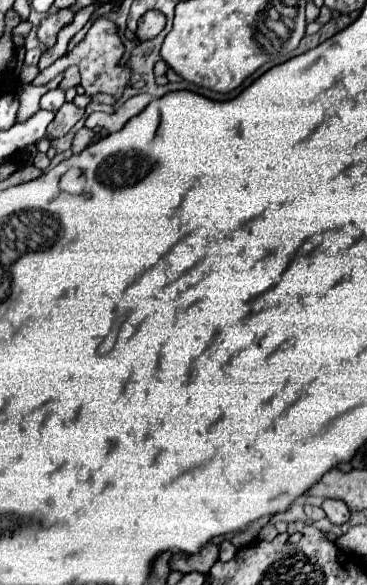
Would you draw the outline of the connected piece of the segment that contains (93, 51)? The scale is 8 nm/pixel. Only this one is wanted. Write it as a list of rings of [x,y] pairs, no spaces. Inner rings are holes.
[[[98,18],[92,28],[86,32],[84,40],[80,44],[76,44],[76,48],[72,52],[68,52],[66,56],[62,56],[54,62],[51,66],[48,66],[46,70],[42,70],[36,80],[32,82],[34,86],[44,86],[48,84],[50,80],[54,78],[61,72],[63,72],[67,67],[71,65],[76,65],[80,68],[80,76],[82,76],[82,88],[86,90],[86,96],[96,96],[100,92],[104,94],[110,94],[114,98],[120,98],[122,92],[126,90],[126,86],[130,84],[130,76],[132,76],[132,70],[128,66],[124,66],[120,60],[124,56],[124,42],[118,34],[118,26],[108,20],[108,18]]]

